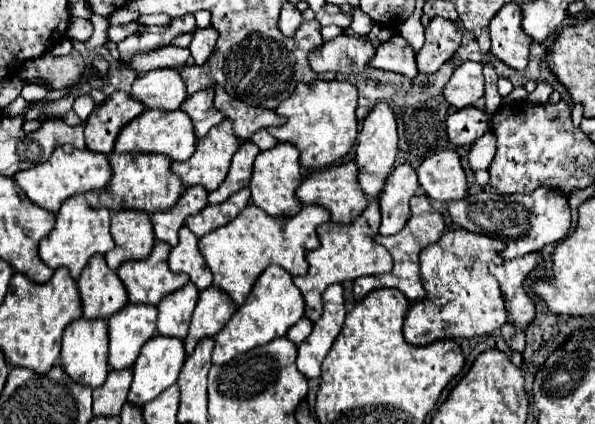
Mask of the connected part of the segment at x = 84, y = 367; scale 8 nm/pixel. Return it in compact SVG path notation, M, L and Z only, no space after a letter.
M75 319L63 333L63 347L61 347L61 365L69 373L69 377L77 383L91 385L93 389L103 385L109 365L107 365L107 321L105 319Z

